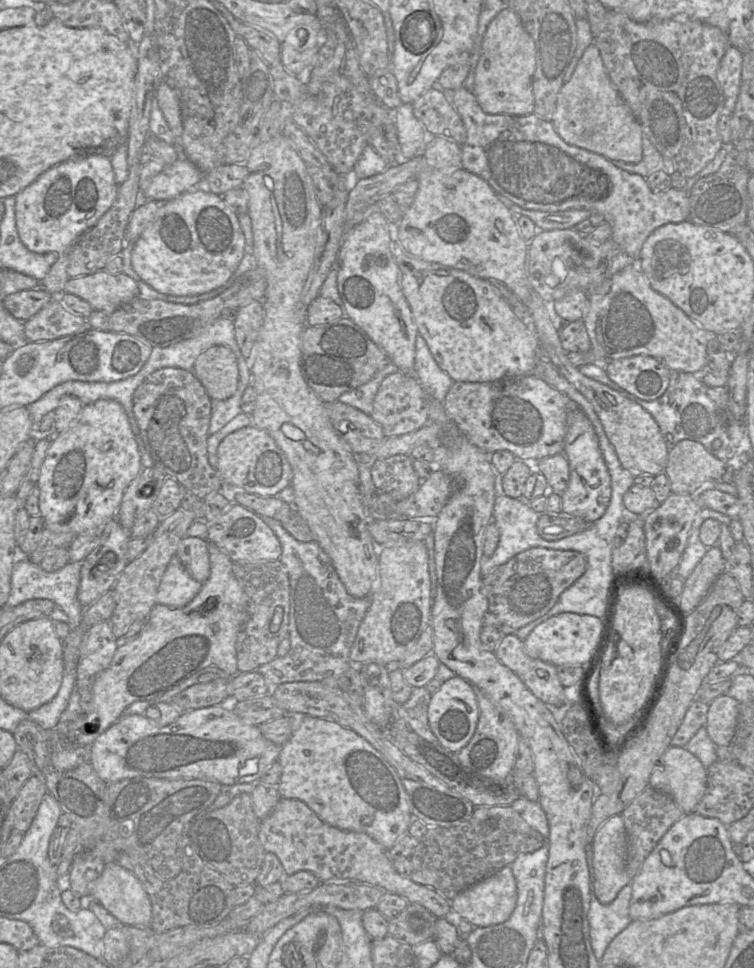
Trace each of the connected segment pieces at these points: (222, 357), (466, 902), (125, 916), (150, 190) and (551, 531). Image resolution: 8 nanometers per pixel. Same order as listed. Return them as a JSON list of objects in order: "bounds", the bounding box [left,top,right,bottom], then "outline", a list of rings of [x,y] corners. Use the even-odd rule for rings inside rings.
[{"bounds":[193,345,238,400],"outline":[[[216,345],[202,352],[193,372],[211,399],[225,400],[238,388],[238,357],[227,346]]]},{"bounds":[451,866,517,927],"outline":[[[505,866],[455,896],[451,903],[452,913],[465,919],[474,927],[487,927],[505,922],[512,914],[517,902],[517,887],[510,866]]]},{"bounds":[91,863,152,927],"outline":[[[107,863],[99,878],[91,884],[91,896],[122,924],[136,927],[150,927],[152,904],[140,880],[117,863]]]},{"bounds":[139,156,203,201],"outline":[[[186,156],[171,164],[153,159],[141,166],[139,188],[146,201],[168,201],[196,187],[203,174]]]},{"bounds":[536,512,591,541],"outline":[[[563,512],[540,513],[536,527],[538,534],[543,539],[556,541],[582,532],[588,529],[591,524],[581,518]]]}]

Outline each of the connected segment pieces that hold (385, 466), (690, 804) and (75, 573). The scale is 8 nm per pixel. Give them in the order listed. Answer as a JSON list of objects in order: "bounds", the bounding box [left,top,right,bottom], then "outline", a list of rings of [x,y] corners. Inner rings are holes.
[{"bounds":[372,455,422,501],"outline":[[[394,455],[372,462],[372,481],[380,493],[401,501],[415,493],[422,483],[409,455]]]},{"bounds":[649,746,706,813],"outline":[[[670,746],[655,765],[649,786],[668,794],[686,813],[694,812],[706,788],[706,768],[684,747]]]},{"bounds":[6,557,83,629],"outline":[[[19,557],[14,564],[11,575],[11,591],[6,605],[15,607],[29,600],[50,600],[56,604],[70,619],[70,629],[82,628],[83,607],[78,600],[82,562],[69,561],[55,572],[46,572],[28,558]]]}]

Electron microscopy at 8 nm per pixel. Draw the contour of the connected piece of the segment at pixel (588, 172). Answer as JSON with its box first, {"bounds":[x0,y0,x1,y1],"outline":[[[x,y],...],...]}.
{"bounds":[444,87,689,261],"outline":[[[465,87],[444,90],[445,95],[460,115],[467,138],[461,144],[462,169],[485,179],[501,196],[521,208],[544,212],[585,209],[602,215],[612,227],[611,239],[631,258],[639,261],[646,239],[668,223],[681,223],[689,219],[689,192],[670,188],[663,192],[652,191],[646,178],[618,168],[614,162],[588,150],[565,142],[551,121],[531,113],[529,115],[488,114],[482,110],[475,95]]]}

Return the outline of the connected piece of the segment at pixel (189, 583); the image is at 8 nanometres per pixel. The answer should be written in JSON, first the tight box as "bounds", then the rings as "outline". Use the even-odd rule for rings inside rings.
{"bounds":[156,556,203,608],"outline":[[[174,556],[162,577],[156,602],[174,608],[183,607],[194,599],[202,586],[203,584],[192,578],[183,563]]]}

